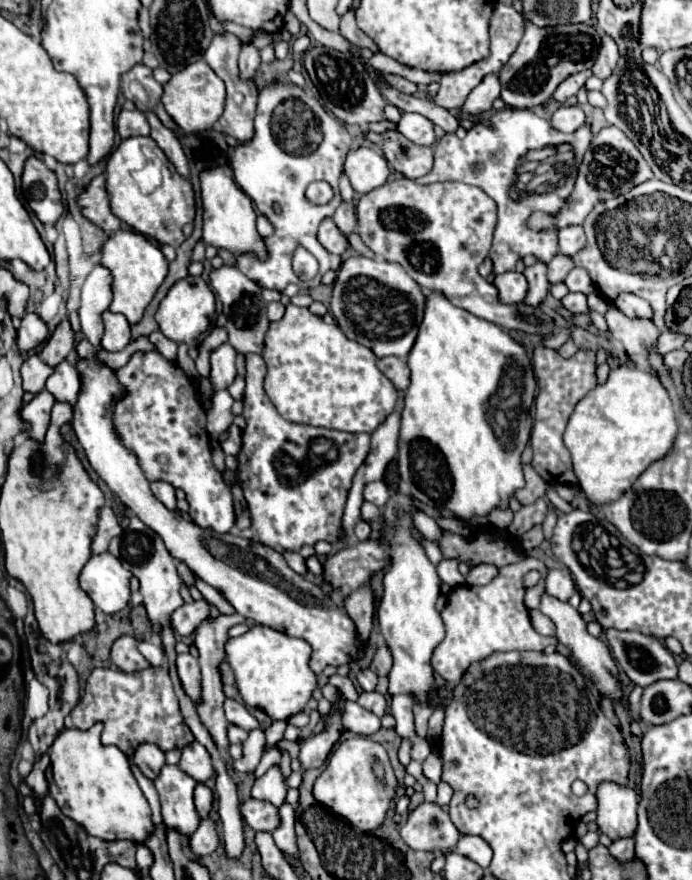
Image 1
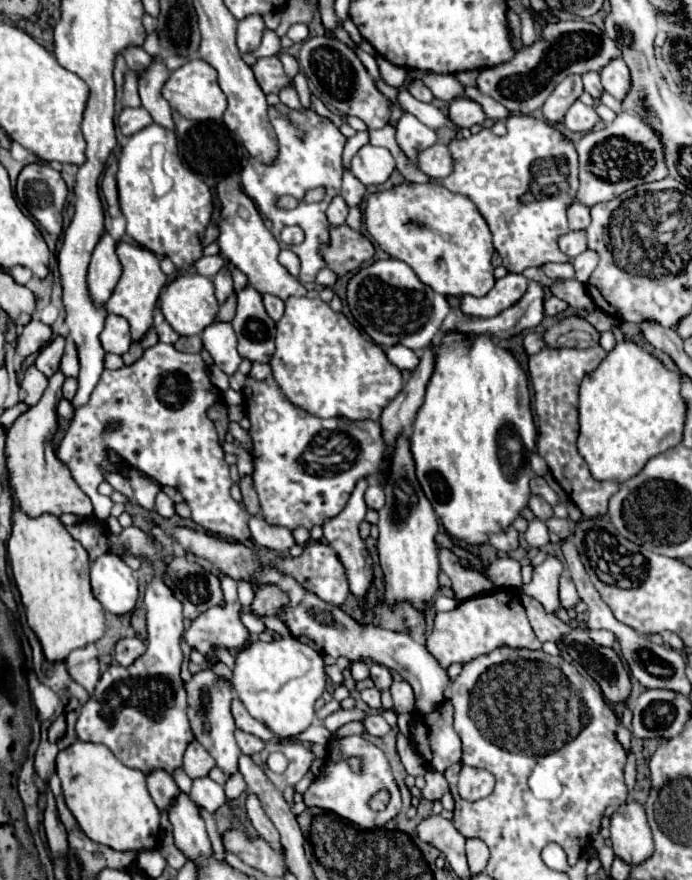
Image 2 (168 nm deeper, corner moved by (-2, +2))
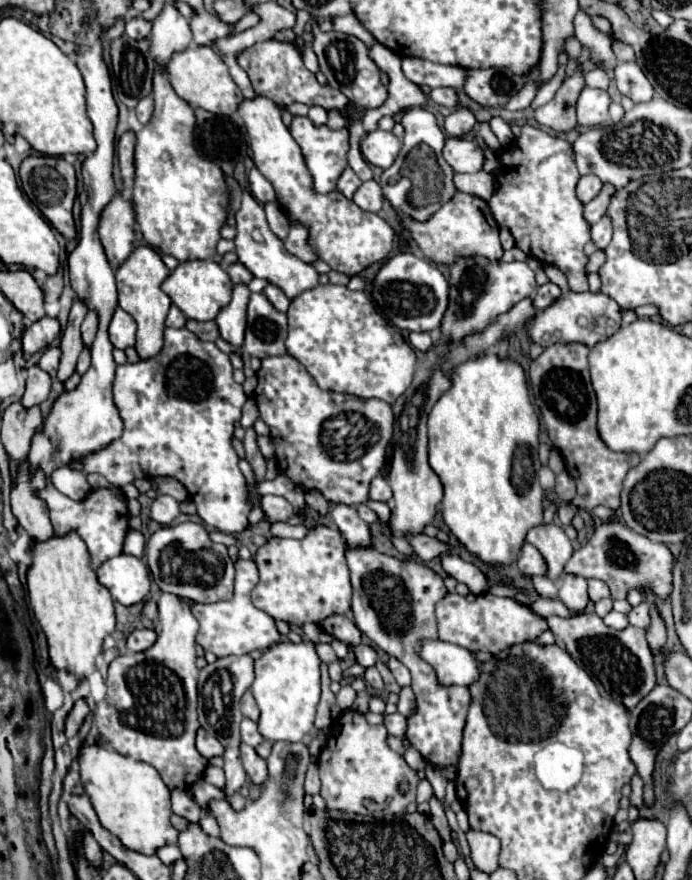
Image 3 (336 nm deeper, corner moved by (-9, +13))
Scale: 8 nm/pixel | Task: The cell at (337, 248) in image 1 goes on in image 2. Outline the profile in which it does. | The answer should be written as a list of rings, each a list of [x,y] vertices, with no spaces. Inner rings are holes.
[[[334,197],[332,203],[330,203],[330,207],[328,207],[328,211],[326,211],[326,215],[328,215],[328,223],[332,227],[344,225],[346,215],[348,215],[348,207],[344,205],[344,199],[342,197]]]

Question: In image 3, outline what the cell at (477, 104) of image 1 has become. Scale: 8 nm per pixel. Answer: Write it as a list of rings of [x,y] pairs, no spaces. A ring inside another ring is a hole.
[[[459,106],[455,112],[451,112],[449,116],[445,116],[445,122],[443,122],[443,130],[447,132],[449,138],[461,138],[463,134],[471,132],[473,126],[475,126],[475,116],[471,114],[469,108],[465,106]]]

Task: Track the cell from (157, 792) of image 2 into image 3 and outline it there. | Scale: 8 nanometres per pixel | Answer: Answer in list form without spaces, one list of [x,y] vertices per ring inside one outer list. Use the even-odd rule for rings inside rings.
[[[173,790],[171,792],[171,802],[173,802],[173,812],[187,818],[193,824],[199,824],[203,810],[187,796],[185,790]]]

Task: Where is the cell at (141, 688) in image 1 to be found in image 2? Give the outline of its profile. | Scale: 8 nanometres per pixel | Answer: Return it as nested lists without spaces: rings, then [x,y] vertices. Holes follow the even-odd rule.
[[[132,525],[122,529],[118,535],[110,533],[108,539],[112,553],[146,559],[154,569],[154,577],[144,593],[144,607],[148,613],[148,649],[132,665],[122,667],[112,663],[102,673],[94,695],[82,707],[76,723],[76,733],[82,741],[104,743],[116,755],[116,759],[120,759],[128,767],[140,769],[142,773],[148,773],[152,769],[164,769],[172,773],[182,765],[182,755],[188,743],[194,739],[186,715],[186,691],[180,679],[180,637],[184,633],[182,603],[164,583],[164,555],[146,531]]]

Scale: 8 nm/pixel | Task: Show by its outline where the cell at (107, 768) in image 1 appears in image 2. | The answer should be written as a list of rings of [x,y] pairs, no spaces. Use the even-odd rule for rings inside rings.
[[[76,739],[58,753],[56,773],[62,781],[68,809],[92,841],[116,851],[144,851],[158,847],[160,813],[146,789],[146,775],[142,771],[120,763],[106,745]]]

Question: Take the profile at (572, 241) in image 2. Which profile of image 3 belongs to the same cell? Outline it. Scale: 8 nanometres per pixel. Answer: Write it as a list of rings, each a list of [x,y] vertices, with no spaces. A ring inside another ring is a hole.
[[[603,184],[601,192],[599,192],[591,202],[585,204],[585,218],[587,218],[589,224],[599,222],[599,218],[607,212],[609,200],[611,200],[611,196],[613,196],[615,192],[617,192],[617,188],[615,188],[613,184]]]

